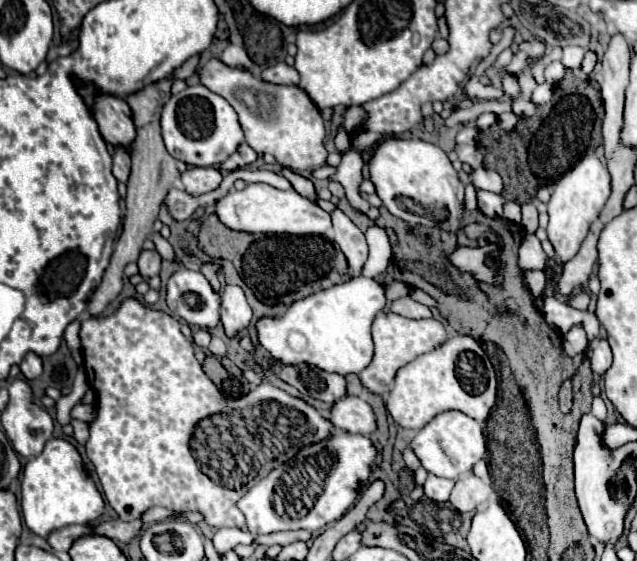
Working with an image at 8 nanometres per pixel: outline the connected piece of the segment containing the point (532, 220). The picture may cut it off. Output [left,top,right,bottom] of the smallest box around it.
[521,203,539,235]

